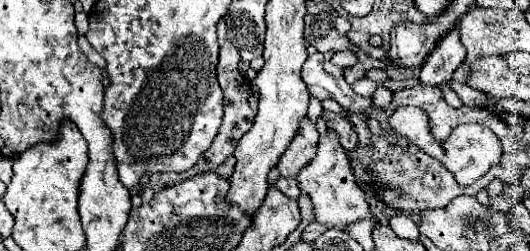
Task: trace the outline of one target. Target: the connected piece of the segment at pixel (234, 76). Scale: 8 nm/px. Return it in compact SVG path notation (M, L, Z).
M222 18L221 22L217 24L217 36L219 36L219 46L221 46L221 52L219 52L219 64L217 64L217 80L219 80L219 86L225 94L225 114L223 114L223 124L219 128L219 134L215 136L215 142L211 144L211 148L199 158L199 162L187 170L187 172L157 172L157 174L151 174L151 186L153 188L167 188L167 186L173 186L181 180L187 180L187 178L193 178L195 174L199 172L209 172L209 170L215 170L221 162L225 162L225 158L229 158L235 150L235 146L239 144L241 136L251 128L253 124L253 118L255 118L255 112L251 110L247 98L249 98L249 80L239 72L237 64L241 60L239 56L239 50L233 46L233 43L227 38L227 26L225 19Z

